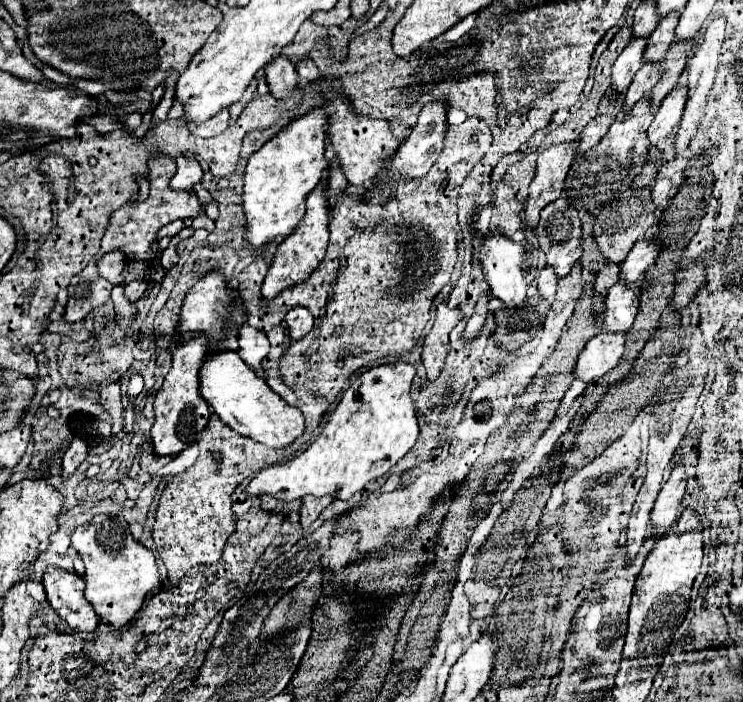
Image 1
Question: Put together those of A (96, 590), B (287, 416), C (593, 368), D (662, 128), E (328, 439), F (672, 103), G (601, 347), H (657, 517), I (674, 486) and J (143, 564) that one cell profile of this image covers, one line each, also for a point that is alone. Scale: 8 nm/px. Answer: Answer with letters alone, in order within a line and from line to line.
A J
B
C G
D F
E
H I

